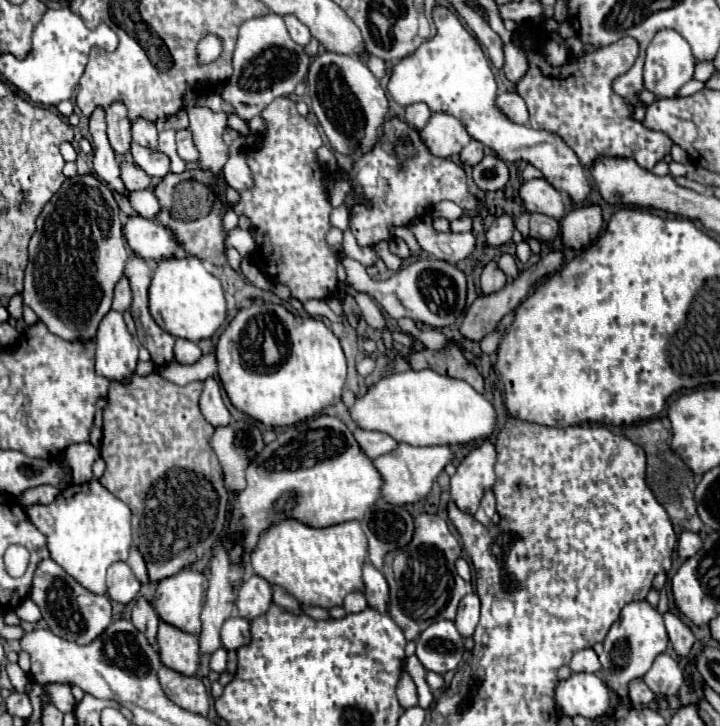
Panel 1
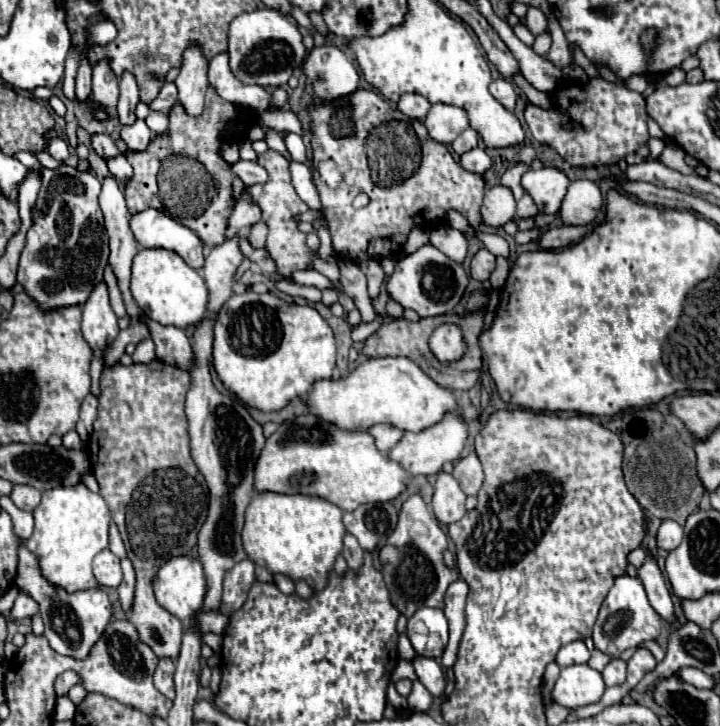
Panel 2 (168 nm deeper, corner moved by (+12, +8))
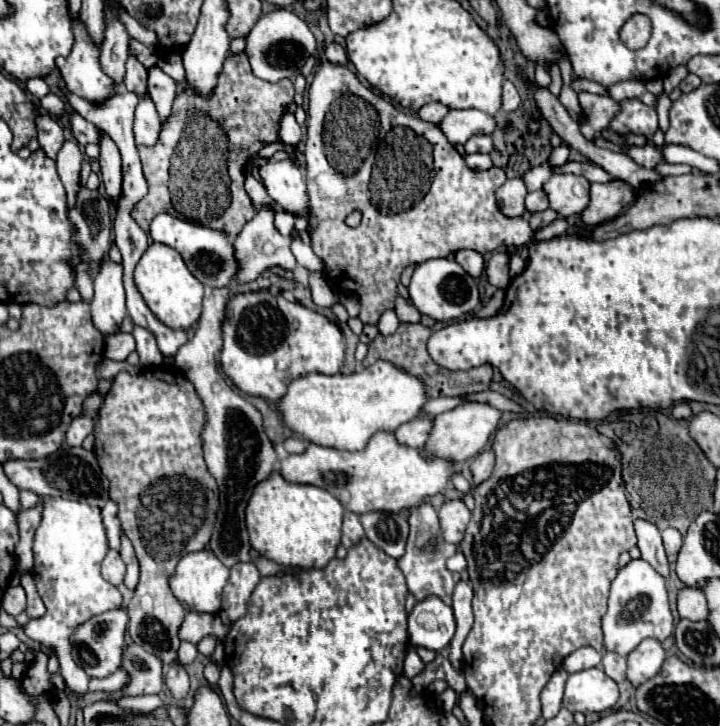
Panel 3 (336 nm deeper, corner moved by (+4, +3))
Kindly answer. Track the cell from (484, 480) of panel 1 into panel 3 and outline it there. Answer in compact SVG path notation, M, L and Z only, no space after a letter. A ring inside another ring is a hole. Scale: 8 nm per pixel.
M460 499L444 501L444 505L438 511L438 517L440 517L440 527L444 533L444 539L448 543L460 545L460 541L464 539L464 529L470 521L470 511L466 509L466 505Z

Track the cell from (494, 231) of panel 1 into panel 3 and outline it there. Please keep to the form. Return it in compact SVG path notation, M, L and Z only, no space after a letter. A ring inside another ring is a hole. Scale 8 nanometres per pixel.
M514 177L508 179L498 191L496 191L496 199L498 199L498 207L506 217L520 217L524 215L526 207L524 207L524 197L526 197L528 189L522 177Z

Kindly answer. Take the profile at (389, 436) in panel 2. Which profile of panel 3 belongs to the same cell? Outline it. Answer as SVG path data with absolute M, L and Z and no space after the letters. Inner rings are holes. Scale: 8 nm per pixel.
M422 413L422 417L414 417L412 421L400 425L396 429L396 439L402 445L410 447L424 447L424 441L428 441L428 433L432 431L434 417L428 413Z

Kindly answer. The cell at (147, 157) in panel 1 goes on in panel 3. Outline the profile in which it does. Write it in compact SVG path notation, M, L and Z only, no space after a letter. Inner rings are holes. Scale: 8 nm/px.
M150 97L140 99L136 107L136 121L134 121L134 137L138 145L154 145L160 135L160 117Z

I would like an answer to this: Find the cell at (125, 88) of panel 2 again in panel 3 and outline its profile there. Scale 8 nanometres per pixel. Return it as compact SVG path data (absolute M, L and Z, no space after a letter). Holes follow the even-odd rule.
M128 55L126 61L126 75L124 75L124 85L128 91L134 91L136 95L146 93L146 79L148 79L148 69L138 61L136 55Z

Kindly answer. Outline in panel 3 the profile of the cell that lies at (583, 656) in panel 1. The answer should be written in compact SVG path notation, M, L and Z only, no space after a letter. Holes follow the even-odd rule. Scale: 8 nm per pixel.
M580 647L564 659L564 669L568 673L576 673L590 667L598 667L600 661L602 661L602 655L594 647Z

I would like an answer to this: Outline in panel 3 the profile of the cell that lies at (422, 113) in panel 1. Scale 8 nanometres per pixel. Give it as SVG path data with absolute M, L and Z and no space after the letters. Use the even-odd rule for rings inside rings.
M428 103L428 105L424 105L424 107L418 111L418 117L424 119L424 121L430 121L430 123L436 123L436 125L438 125L438 123L446 117L448 111L450 111L450 109L448 109L446 105Z

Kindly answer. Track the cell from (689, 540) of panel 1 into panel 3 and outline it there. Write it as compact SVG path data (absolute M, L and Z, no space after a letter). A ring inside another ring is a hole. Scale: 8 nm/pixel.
M664 529L662 531L662 541L664 541L664 547L666 547L668 555L678 553L680 547L682 547L682 535L676 529Z

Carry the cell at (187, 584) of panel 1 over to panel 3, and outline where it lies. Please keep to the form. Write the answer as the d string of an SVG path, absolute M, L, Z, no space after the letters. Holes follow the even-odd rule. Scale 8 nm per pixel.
M202 549L196 553L188 553L178 561L176 571L170 577L170 589L188 611L218 613L220 597L222 597L222 589L228 581L228 573L230 573L230 569L210 549Z

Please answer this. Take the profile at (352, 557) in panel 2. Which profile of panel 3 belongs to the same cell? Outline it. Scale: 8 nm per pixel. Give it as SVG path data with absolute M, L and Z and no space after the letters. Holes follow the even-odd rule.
M346 511L344 513L344 525L342 525L342 545L348 549L356 545L364 537L364 529L360 525L360 519L356 513Z

